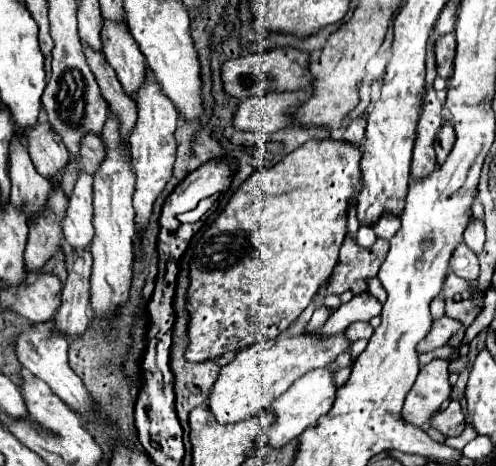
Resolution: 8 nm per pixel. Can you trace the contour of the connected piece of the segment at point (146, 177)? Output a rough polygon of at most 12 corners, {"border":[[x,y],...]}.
{"border":[[146,71],[128,137],[140,233],[172,177],[178,111]]}

